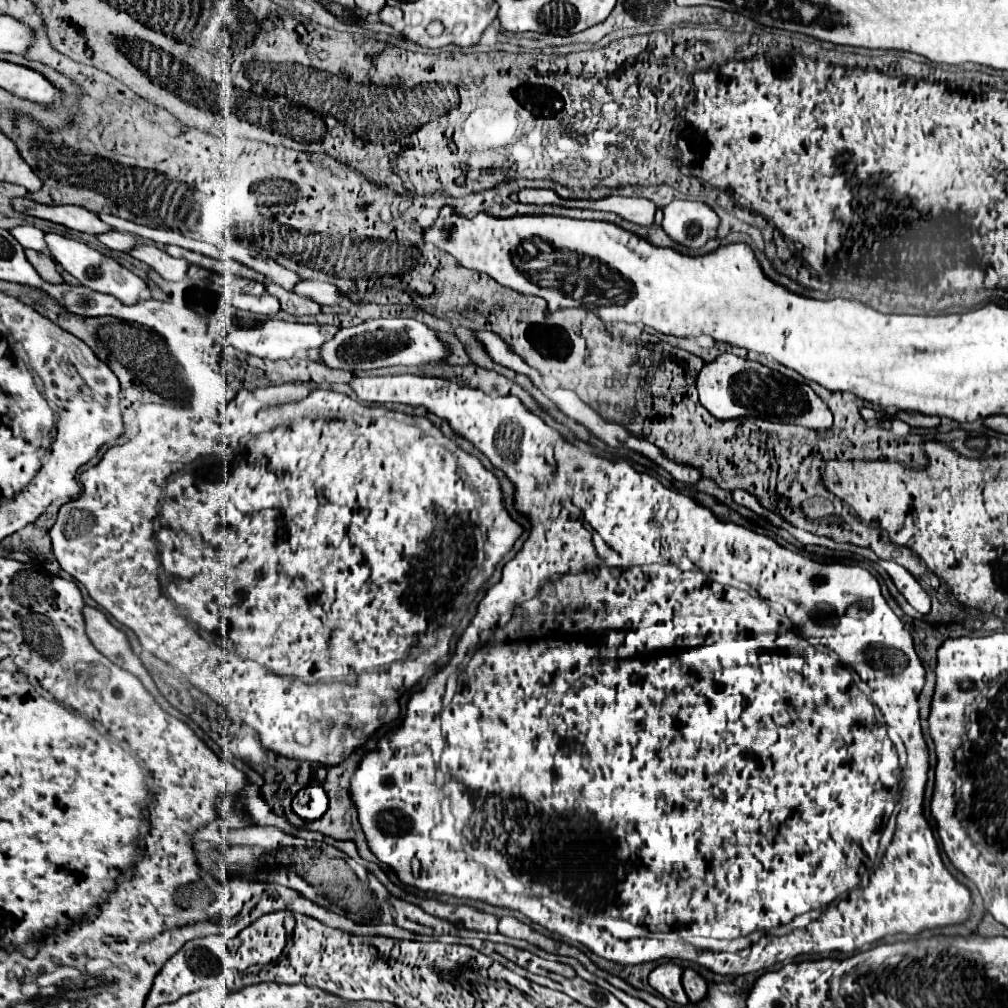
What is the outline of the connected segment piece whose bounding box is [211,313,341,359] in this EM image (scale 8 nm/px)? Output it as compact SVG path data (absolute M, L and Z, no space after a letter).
M213 313L211 315L211 335L219 345L233 345L239 351L245 351L255 357L265 359L291 359L299 349L311 349L311 347L323 347L325 341L331 341L339 325L317 325L317 323L289 323L289 321L277 321L267 319L257 329L243 329L231 325L231 317L225 313Z

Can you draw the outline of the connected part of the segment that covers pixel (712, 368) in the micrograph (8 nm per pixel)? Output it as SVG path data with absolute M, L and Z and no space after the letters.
M719 355L715 361L705 363L697 375L697 393L701 405L717 419L743 419L761 417L773 423L793 423L815 431L829 429L833 415L821 397L805 383L797 383L761 363L743 359L739 355Z

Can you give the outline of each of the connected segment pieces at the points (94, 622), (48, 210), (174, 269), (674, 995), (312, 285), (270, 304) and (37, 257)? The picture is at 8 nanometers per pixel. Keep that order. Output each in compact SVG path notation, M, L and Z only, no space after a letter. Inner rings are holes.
M85 607L83 615L85 615L85 625L87 625L87 635L89 635L91 643L95 645L95 649L101 651L115 665L137 675L141 679L141 683L149 689L149 693L155 697L155 701L159 701L161 693L159 693L157 685L153 683L151 675L147 673L147 669L143 667L143 663L139 661L139 657L133 653L127 635L121 629L117 629L115 625L111 625L109 619L99 609Z
M13 199L13 207L19 213L47 219L75 231L93 233L93 235L109 231L109 225L105 225L95 213L79 205L41 205L41 203L33 203L31 199Z
M137 245L133 251L129 251L129 255L153 267L167 281L183 281L187 277L189 261L173 259L171 255L157 249L155 245Z
M673 961L661 963L649 973L649 985L657 993L661 993L665 999L685 1005L685 1003L689 1003L689 999L681 987L681 973L683 973L683 969L677 963L673 963Z
M305 281L305 283L299 283L293 291L297 295L305 295L305 297L317 301L323 307L337 307L341 301L351 301L335 285L321 283L321 281Z
M249 295L249 297L235 297L233 301L231 301L231 305L235 305L237 309L243 309L243 311L249 311L249 313L255 313L255 315L265 315L265 317L271 317L271 315L277 315L279 311L281 311L281 305L279 305L279 301L275 299L275 297L271 297L271 295L261 295L261 297L253 297L253 295Z
M29 249L29 251L25 251L25 255L27 255L27 261L35 267L35 271L39 273L39 277L43 281L49 281L49 283L55 283L55 285L57 283L65 283L61 273L55 267L55 261L47 253L39 253L39 251Z

